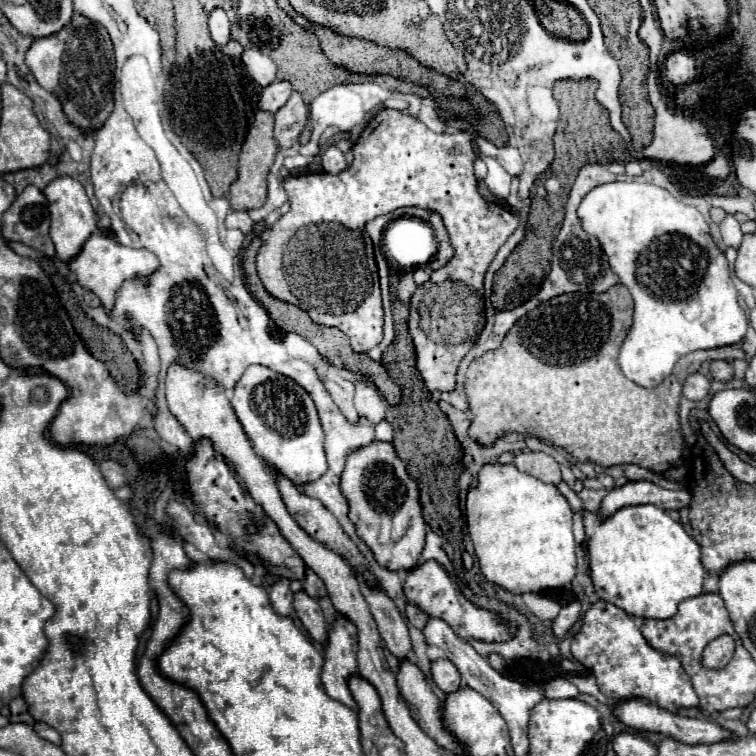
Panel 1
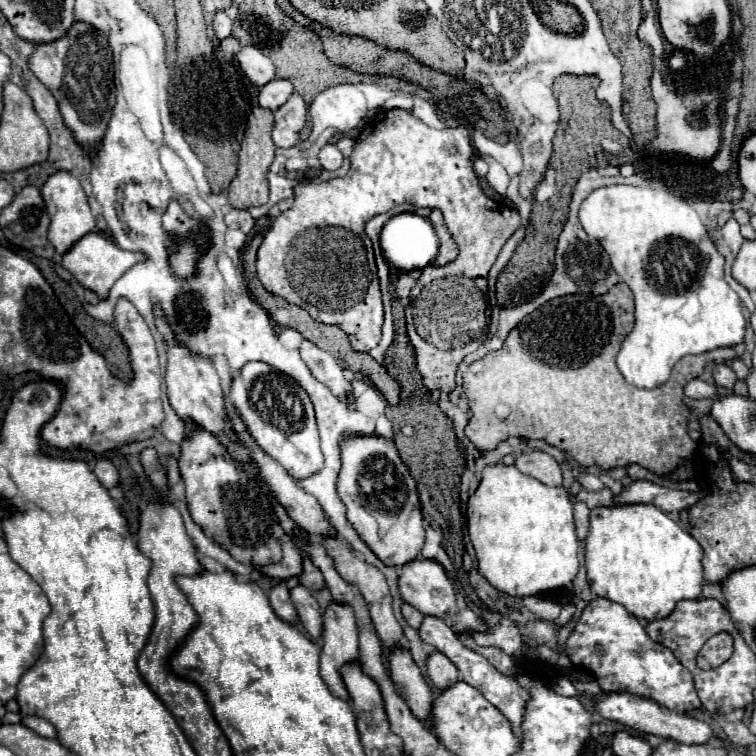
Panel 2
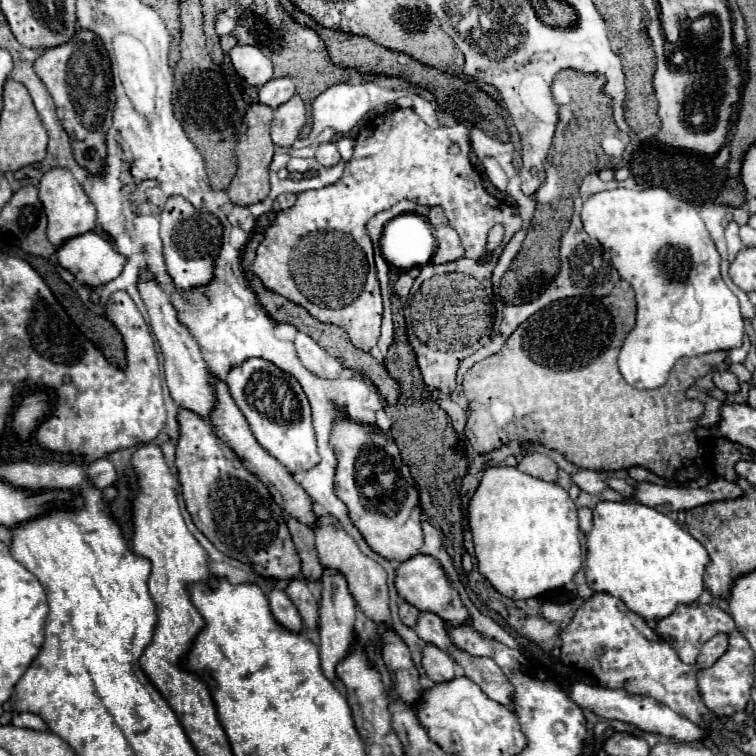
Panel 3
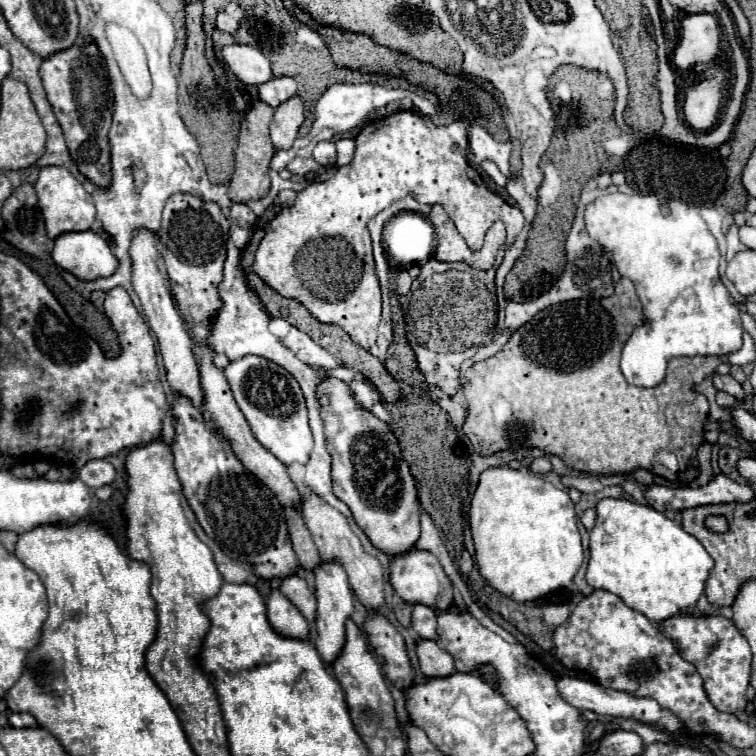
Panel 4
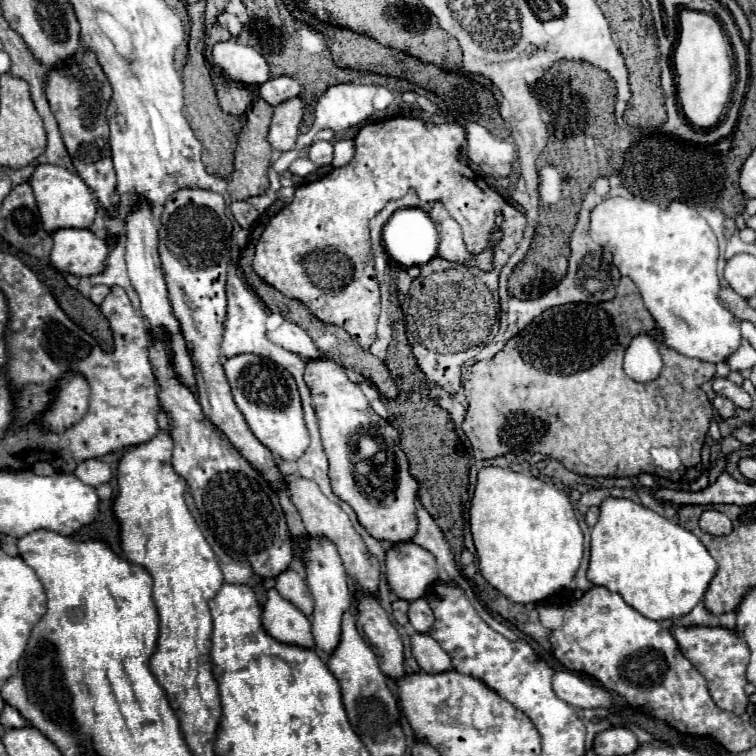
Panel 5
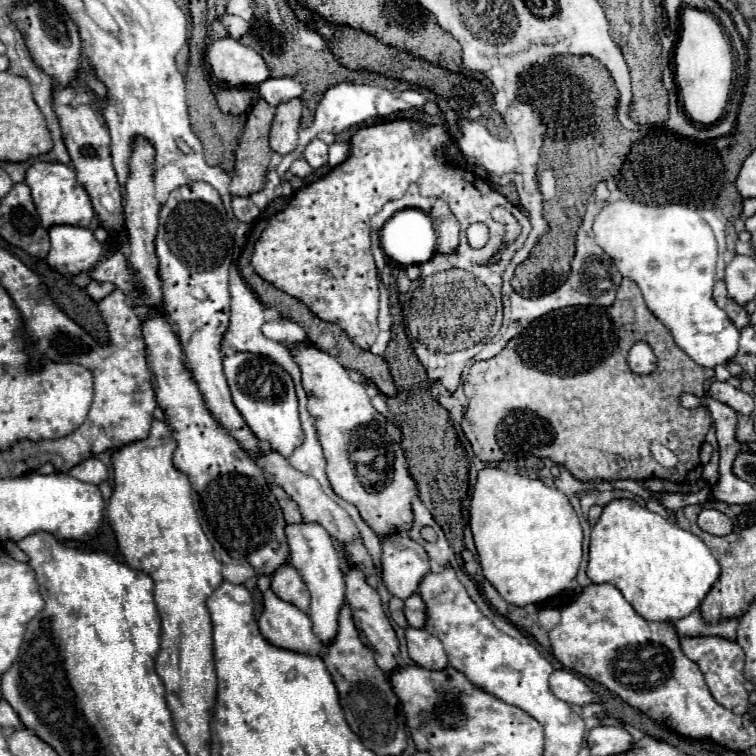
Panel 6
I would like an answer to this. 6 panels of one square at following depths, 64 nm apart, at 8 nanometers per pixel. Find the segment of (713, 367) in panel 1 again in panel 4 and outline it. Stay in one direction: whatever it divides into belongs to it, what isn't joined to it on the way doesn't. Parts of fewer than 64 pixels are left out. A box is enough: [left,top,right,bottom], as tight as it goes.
[714,374,744,400]

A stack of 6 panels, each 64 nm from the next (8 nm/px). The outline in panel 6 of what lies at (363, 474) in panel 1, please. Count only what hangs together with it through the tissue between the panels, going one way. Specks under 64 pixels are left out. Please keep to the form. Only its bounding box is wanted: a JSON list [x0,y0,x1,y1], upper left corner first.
[292,344,418,536]

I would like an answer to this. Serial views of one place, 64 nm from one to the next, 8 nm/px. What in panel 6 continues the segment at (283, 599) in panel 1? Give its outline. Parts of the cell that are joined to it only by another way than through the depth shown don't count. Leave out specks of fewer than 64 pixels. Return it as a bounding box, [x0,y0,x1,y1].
[258,590,322,656]

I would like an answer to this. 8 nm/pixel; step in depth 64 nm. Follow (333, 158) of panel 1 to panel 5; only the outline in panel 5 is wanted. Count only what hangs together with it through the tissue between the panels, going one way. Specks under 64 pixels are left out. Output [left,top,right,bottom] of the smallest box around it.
[308,142,334,166]

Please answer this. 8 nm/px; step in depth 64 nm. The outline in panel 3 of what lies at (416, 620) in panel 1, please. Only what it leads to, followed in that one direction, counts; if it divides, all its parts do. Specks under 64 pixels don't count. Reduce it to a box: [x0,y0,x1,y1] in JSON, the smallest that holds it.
[398,602,420,628]

